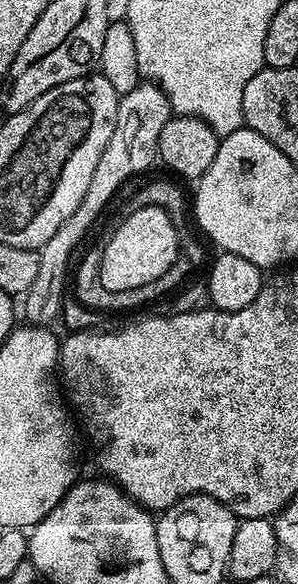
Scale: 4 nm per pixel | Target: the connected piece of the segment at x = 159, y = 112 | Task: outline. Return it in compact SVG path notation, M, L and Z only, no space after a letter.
M140 81L139 86L120 97L117 124L113 124L113 136L109 136L109 144L105 144L105 152L101 152L101 160L97 160L97 172L93 172L93 180L89 180L85 200L77 204L77 212L73 212L73 216L69 216L69 220L65 220L65 224L61 224L61 228L57 228L57 232L53 232L46 244L38 249L41 265L37 267L37 280L33 280L33 288L29 288L29 292L22 299L23 306L21 302L22 317L24 314L27 317L24 319L30 325L50 327L51 321L60 317L65 294L63 281L66 278L68 281L69 278L71 253L80 249L79 241L86 236L87 229L98 220L99 213L110 204L111 197L134 174L156 165L161 128L165 128L172 116L173 111L165 92L153 82Z

